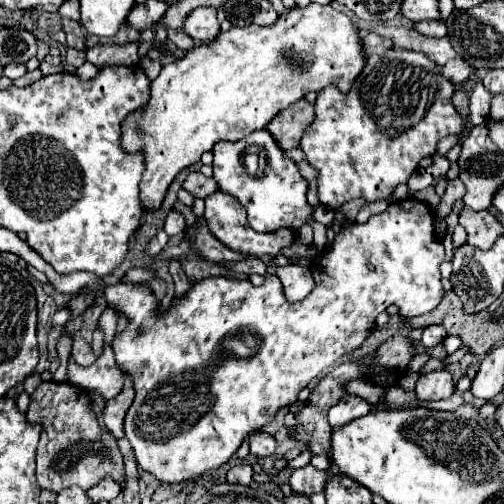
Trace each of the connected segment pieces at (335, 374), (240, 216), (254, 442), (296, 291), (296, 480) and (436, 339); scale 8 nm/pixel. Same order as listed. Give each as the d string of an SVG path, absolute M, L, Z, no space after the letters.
M342 363L340 367L336 367L334 371L330 371L330 373L314 387L314 391L310 393L306 407L296 413L298 425L296 425L296 427L290 427L288 435L294 437L294 439L298 439L298 441L302 441L306 447L310 447L314 455L330 455L330 453L332 453L332 445L330 445L332 429L330 429L328 421L326 421L328 409L330 409L332 405L336 405L344 395L348 395L346 389L344 389L348 381L352 381L352 379L364 379L364 377L366 377L366 379L370 377L370 375L368 375L368 369L366 369L366 365L358 365L358 363Z
M216 191L212 197L206 199L206 223L208 223L208 229L210 233L222 241L226 247L230 247L232 251L240 251L244 255L278 255L282 247L288 247L294 239L294 233L290 229L280 229L280 233L256 233L248 221L246 221L246 213L244 213L244 207L234 199L234 197L228 197L228 193L222 193L222 191Z
M262 431L254 433L248 441L250 441L250 453L254 453L256 457L268 457L276 449L274 437L268 435L268 433L262 433Z
M278 267L276 277L282 281L284 295L288 297L288 301L302 301L314 289L314 279L308 267Z
M312 465L300 467L290 475L290 487L292 491L296 491L298 495L314 495L314 493L322 493L324 491L324 481L326 481L328 473L314 469Z
M430 325L424 329L424 335L422 335L422 343L426 347L434 347L438 343L442 343L446 337L446 329L442 325Z

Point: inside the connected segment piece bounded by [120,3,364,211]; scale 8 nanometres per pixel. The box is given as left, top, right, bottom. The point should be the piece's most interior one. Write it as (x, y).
(223, 90)

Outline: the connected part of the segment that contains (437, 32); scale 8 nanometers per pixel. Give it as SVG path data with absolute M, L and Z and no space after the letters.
M422 21L422 23L416 23L416 31L420 31L426 37L442 39L446 37L446 23L444 21Z

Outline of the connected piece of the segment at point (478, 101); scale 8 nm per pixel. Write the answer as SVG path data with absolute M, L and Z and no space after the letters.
M478 81L470 95L470 117L468 117L470 125L480 125L490 121L490 101L492 101L492 95Z

